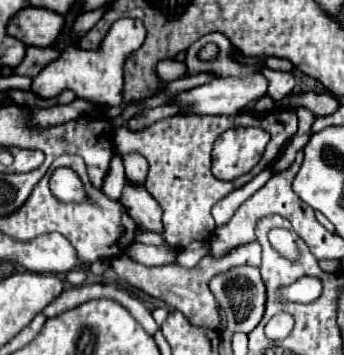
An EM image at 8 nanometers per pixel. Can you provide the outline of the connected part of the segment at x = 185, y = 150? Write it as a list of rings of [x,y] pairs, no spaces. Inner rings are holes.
[[[281,108],[273,110],[269,114],[250,114],[242,112],[237,116],[197,116],[178,115],[159,120],[147,128],[141,130],[129,130],[119,126],[113,131],[115,146],[122,153],[138,152],[147,158],[149,162],[149,174],[145,188],[147,192],[157,200],[157,204],[163,210],[163,224],[165,224],[165,240],[173,248],[185,248],[193,240],[211,240],[211,234],[215,230],[215,222],[211,216],[211,208],[229,194],[235,188],[241,188],[247,184],[253,176],[257,176],[267,164],[271,164],[281,148],[287,144],[287,140],[297,132],[297,114],[295,110]],[[236,126],[257,126],[271,134],[271,140],[267,144],[265,156],[259,160],[257,168],[243,174],[235,182],[221,182],[213,176],[211,171],[211,152],[213,144],[219,136],[229,128]]]

